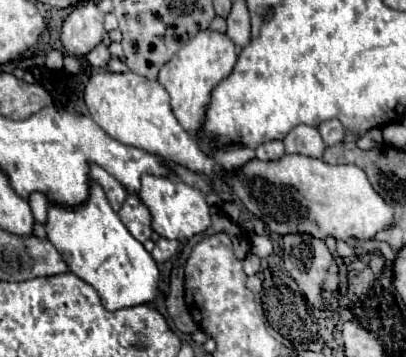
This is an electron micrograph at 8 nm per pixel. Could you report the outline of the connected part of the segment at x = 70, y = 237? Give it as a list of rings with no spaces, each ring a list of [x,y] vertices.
[[[89,181],[89,197],[81,205],[71,207],[49,201],[45,231],[63,261],[67,261],[69,271],[99,293],[105,309],[115,311],[155,299],[159,271],[151,253],[131,237],[95,181]]]

